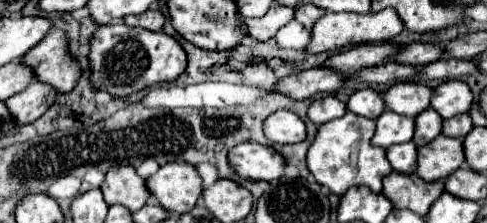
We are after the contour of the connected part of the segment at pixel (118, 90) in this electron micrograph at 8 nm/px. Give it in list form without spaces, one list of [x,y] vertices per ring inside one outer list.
[[[124,23],[98,27],[90,37],[88,61],[92,73],[90,83],[112,97],[128,97],[150,85],[176,81],[186,69],[186,53],[174,37],[162,31],[154,33],[142,27],[128,27]]]

